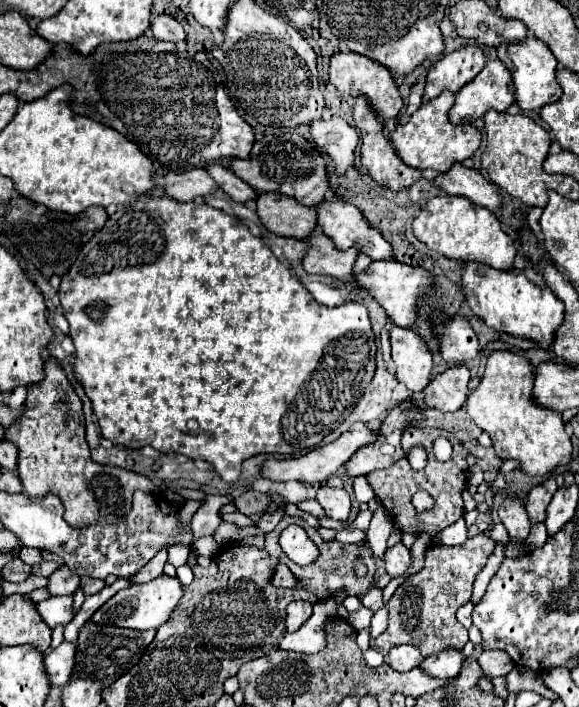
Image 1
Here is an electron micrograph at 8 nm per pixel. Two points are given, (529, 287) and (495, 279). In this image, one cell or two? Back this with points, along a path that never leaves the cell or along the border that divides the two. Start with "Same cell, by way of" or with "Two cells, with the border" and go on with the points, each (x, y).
Same cell, by way of (515, 302)

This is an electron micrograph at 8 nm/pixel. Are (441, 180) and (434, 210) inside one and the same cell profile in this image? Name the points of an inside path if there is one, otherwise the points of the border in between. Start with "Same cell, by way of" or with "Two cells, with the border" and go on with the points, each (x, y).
Two cells, with the border (442, 192), (450, 196), (463, 196), (470, 200), (473, 205), (482, 206), (482, 208), (487, 208), (490, 212), (494, 213)

